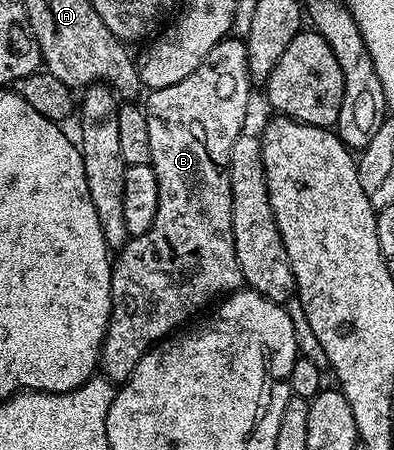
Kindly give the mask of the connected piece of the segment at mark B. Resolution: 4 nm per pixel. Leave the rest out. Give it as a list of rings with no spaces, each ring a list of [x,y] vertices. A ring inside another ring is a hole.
[[[235,37],[222,38],[216,46],[209,48],[207,59],[197,68],[193,68],[193,72],[189,72],[189,76],[185,76],[185,80],[177,80],[177,84],[169,84],[169,88],[157,88],[146,95],[148,98],[145,113],[149,124],[149,156],[151,157],[149,165],[157,176],[157,216],[144,234],[128,237],[122,250],[118,251],[113,258],[111,268],[111,319],[103,337],[103,346],[99,349],[98,364],[102,377],[109,379],[113,384],[126,382],[127,377],[133,372],[133,368],[137,368],[137,360],[141,360],[141,356],[145,356],[145,352],[160,340],[176,333],[184,324],[190,323],[192,321],[190,318],[198,310],[204,309],[203,311],[206,311],[216,300],[222,299],[244,285],[241,264],[237,264],[237,248],[233,244],[233,212],[231,211],[233,200],[231,199],[231,177],[227,171],[227,165],[229,164],[229,152],[233,152],[233,144],[239,139],[239,135],[244,133],[246,127],[243,125],[247,122],[247,105],[251,102],[253,85],[247,67],[246,41],[242,37]]]

